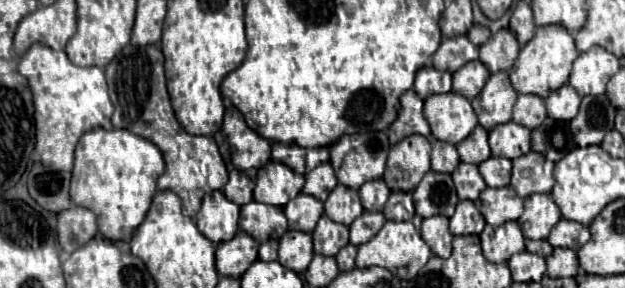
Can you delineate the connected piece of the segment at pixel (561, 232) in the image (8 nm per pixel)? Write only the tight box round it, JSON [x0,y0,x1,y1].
[549,220,591,250]

